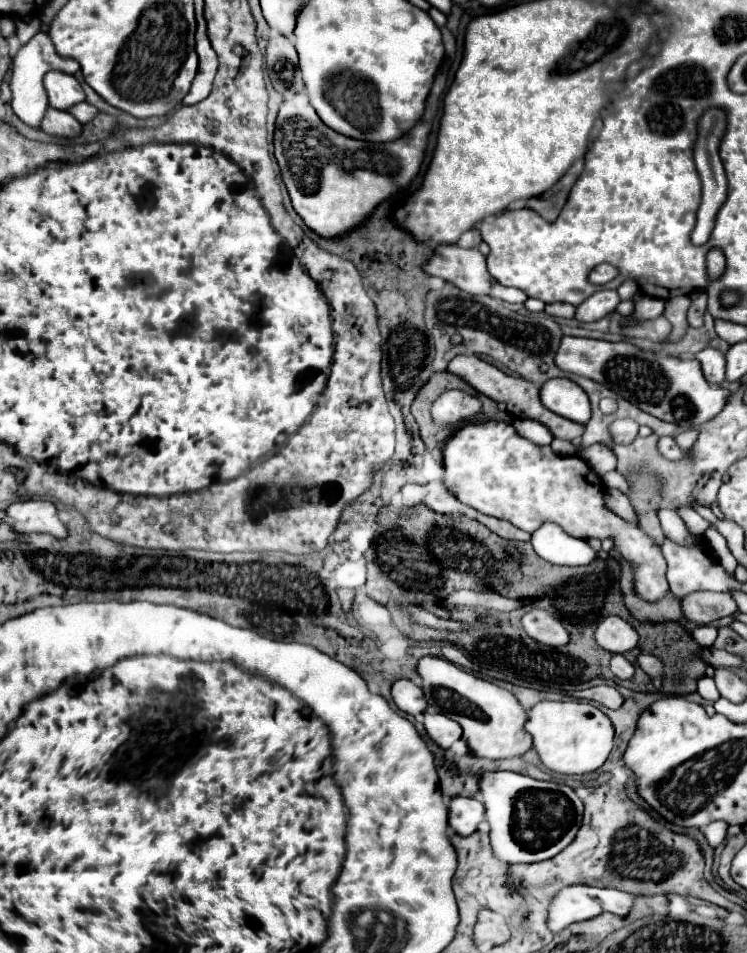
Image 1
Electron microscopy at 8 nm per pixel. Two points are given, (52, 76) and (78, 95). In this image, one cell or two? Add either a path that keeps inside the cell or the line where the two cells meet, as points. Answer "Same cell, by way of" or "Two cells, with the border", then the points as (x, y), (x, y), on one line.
Same cell, by way of (66, 87)

